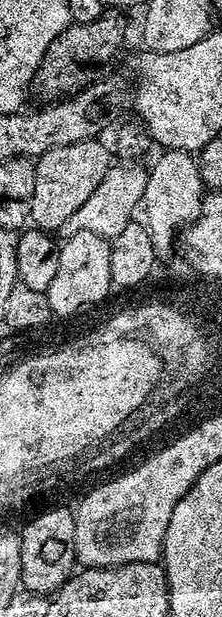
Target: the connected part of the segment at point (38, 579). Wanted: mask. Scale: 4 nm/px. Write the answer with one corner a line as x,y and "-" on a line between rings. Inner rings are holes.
59,506
39,514
27,527
19,540
19,580
22,589
28,594
54,595
67,581
73,570
73,532
75,516
70,509

